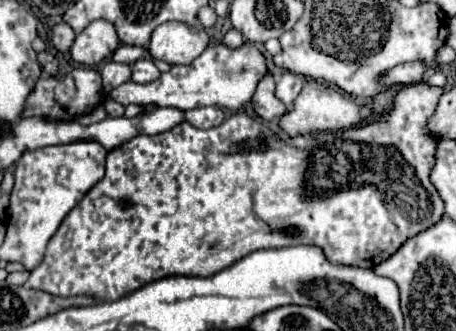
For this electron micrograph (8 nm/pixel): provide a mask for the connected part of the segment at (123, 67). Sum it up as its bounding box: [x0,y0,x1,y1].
[101,62,131,96]

